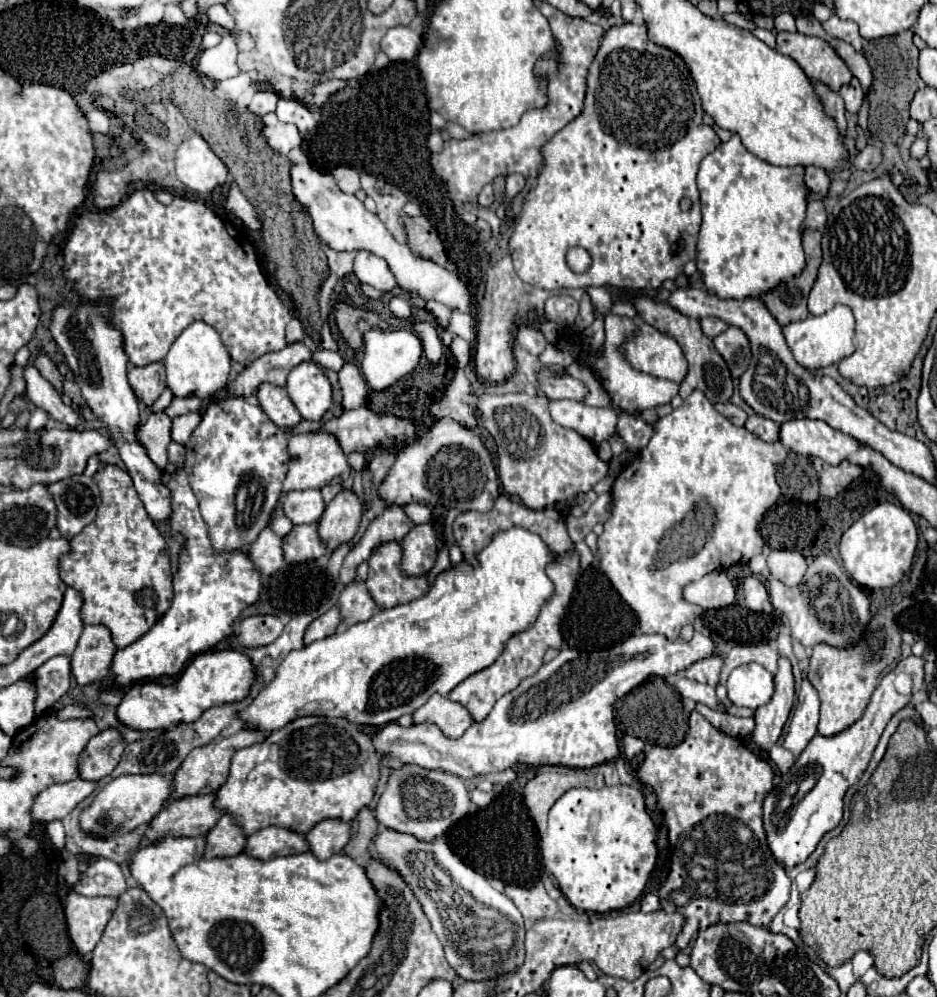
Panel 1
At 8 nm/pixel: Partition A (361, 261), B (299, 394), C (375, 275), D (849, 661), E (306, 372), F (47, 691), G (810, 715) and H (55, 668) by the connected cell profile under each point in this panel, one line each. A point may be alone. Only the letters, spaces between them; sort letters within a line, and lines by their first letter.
A C
B E
D
F H
G

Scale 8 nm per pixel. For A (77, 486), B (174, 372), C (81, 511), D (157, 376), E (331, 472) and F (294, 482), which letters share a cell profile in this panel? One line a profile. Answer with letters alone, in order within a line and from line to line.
A C
B
D
E F

